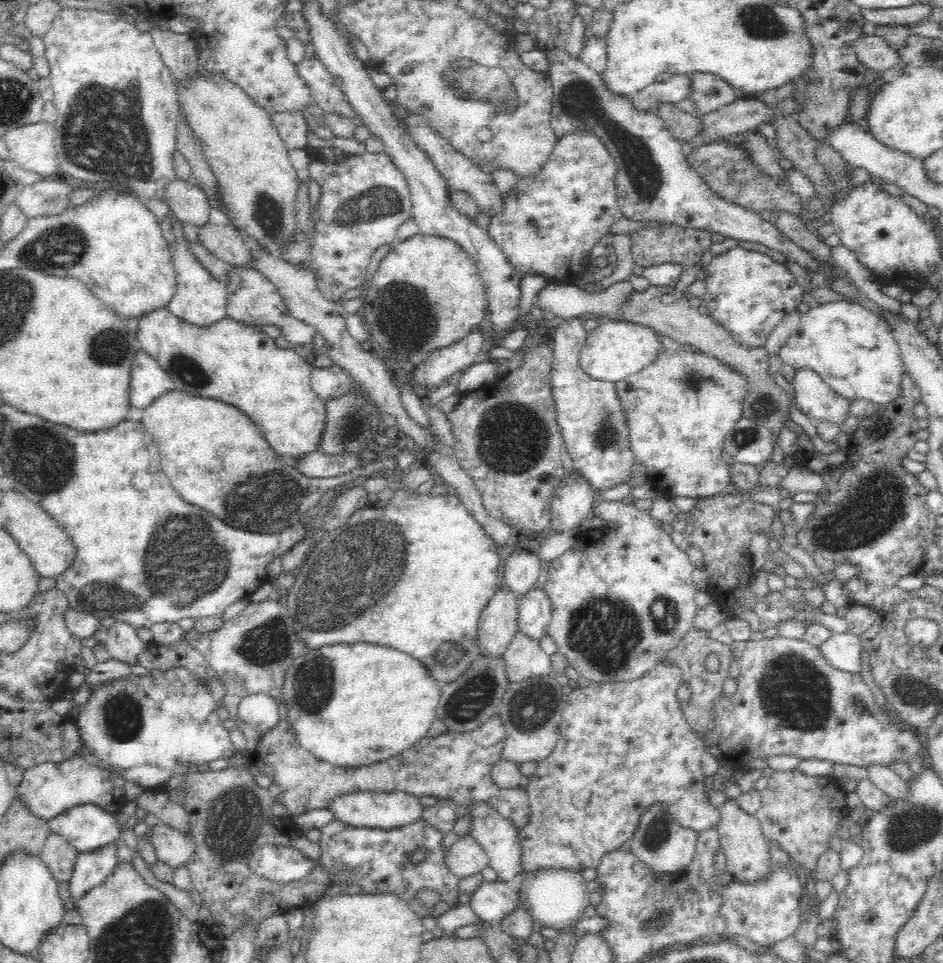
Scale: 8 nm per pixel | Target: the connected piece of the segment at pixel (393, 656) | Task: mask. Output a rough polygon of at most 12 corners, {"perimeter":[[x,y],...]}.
{"perimeter":[[306,649],[282,693],[304,750],[336,766],[426,737],[440,686],[408,653]]}

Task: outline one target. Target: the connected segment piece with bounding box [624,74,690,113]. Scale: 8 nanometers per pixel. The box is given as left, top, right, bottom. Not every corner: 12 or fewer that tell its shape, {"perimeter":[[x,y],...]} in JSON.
{"perimeter":[[668,75],[624,99],[638,113],[680,103],[689,75]]}

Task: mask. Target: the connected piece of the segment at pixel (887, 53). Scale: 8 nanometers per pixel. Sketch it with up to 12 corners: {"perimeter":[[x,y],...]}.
{"perimeter":[[862,33],[853,45],[861,61],[881,75],[902,63],[884,37]]}

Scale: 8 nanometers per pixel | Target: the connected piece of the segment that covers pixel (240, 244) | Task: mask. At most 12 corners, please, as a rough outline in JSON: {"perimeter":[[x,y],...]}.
{"perimeter":[[196,224],[199,242],[225,263],[250,262],[232,224]]}

